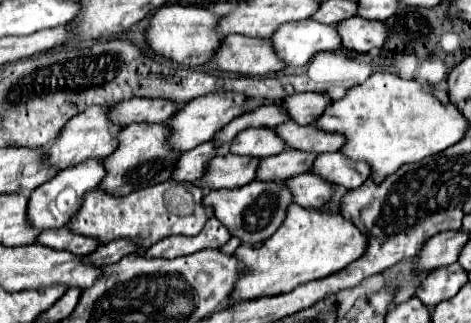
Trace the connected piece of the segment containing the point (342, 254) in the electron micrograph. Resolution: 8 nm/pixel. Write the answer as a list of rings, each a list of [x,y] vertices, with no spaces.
[[[291,204],[279,230],[269,240],[265,240],[261,248],[239,246],[233,252],[233,256],[245,268],[239,274],[237,284],[229,294],[225,306],[291,292],[293,288],[305,282],[319,280],[343,270],[363,252],[365,252],[365,236],[353,226],[353,222],[341,218],[339,212],[327,214],[321,210],[303,210],[301,206]]]

